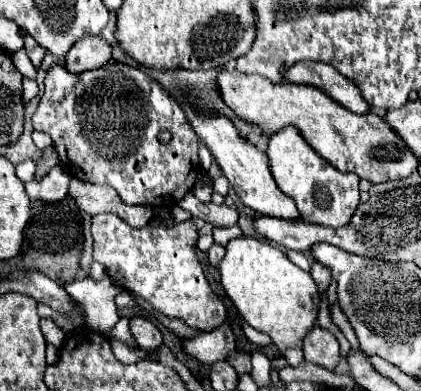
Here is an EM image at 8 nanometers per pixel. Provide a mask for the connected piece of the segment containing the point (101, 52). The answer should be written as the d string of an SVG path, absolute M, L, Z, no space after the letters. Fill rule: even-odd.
M96 35L96 37L82 37L66 55L66 67L72 73L82 73L88 69L98 69L112 59L112 45Z

